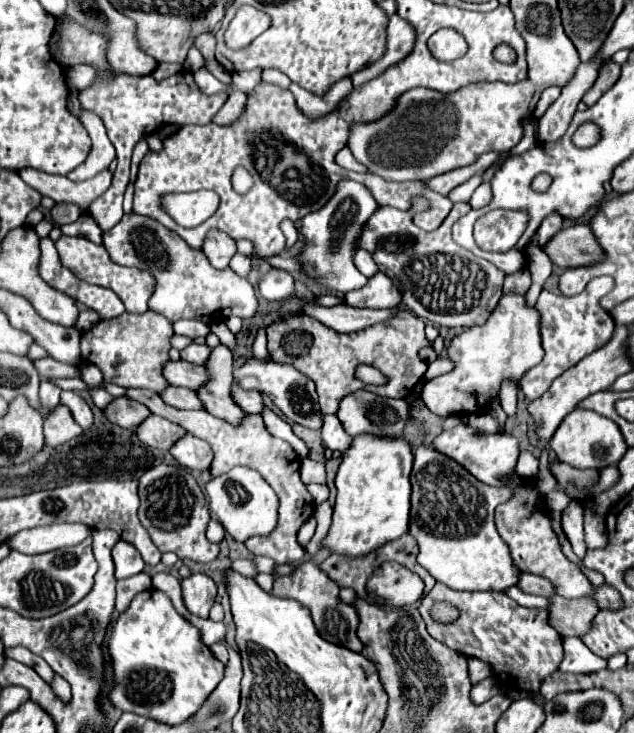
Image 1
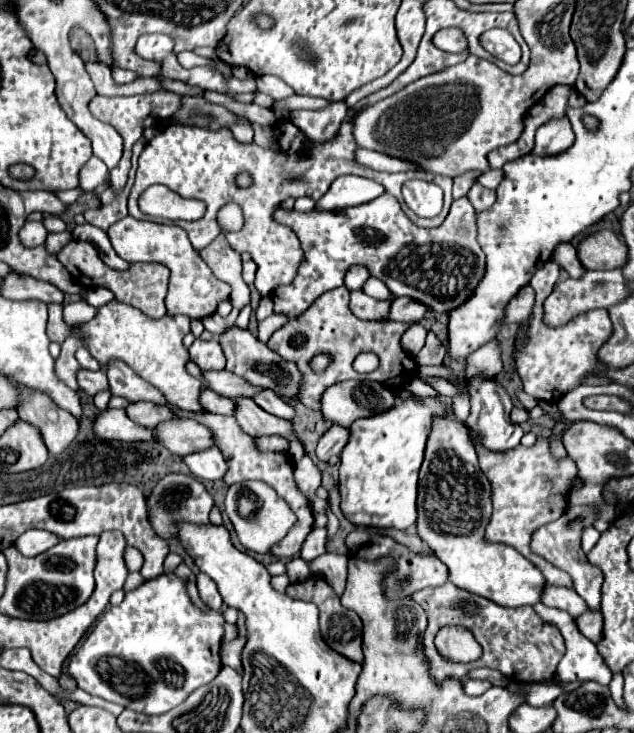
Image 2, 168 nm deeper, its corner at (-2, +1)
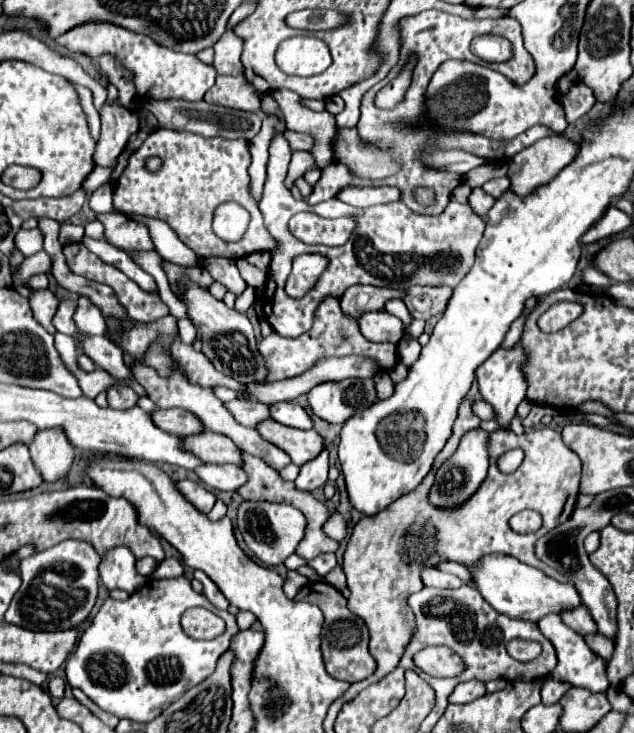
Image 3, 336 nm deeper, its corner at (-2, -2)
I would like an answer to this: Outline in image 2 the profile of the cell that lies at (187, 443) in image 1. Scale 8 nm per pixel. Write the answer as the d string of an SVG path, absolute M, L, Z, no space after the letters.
M217 447L207 449L205 453L193 453L193 455L185 457L183 461L191 469L191 473L195 473L197 479L217 481L217 479L223 479L227 473L227 461L223 459L223 455Z

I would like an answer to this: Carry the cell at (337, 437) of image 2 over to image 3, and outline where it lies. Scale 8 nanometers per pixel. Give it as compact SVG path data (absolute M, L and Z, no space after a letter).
M325 448L321 452L321 456L315 456L313 460L309 460L301 468L301 472L299 472L297 480L295 480L295 486L299 490L313 492L315 488L319 488L319 486L323 486L327 482L327 470L329 470L329 450Z

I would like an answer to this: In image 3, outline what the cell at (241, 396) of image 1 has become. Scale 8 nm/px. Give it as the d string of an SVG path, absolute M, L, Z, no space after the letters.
M277 402L271 406L271 416L273 420L291 426L291 428L301 428L301 430L309 430L313 428L313 422L309 418L309 414L297 404L297 402Z

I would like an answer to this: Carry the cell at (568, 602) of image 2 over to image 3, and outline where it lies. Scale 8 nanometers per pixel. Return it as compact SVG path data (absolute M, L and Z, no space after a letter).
M583 604L577 606L577 608L573 608L573 610L561 612L561 618L565 620L565 624L567 624L569 628L573 628L573 630L575 630L577 634L581 634L581 636L597 632L597 624L595 624L595 620L591 618L591 612L589 612Z

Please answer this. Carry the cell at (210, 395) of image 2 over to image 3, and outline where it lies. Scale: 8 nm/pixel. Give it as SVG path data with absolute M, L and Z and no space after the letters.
M231 400L231 402L225 402L225 408L229 408L229 412L233 412L233 418L247 426L247 428L255 428L261 420L267 420L271 418L269 416L269 406L265 404L257 404L257 402L249 402L249 400Z

